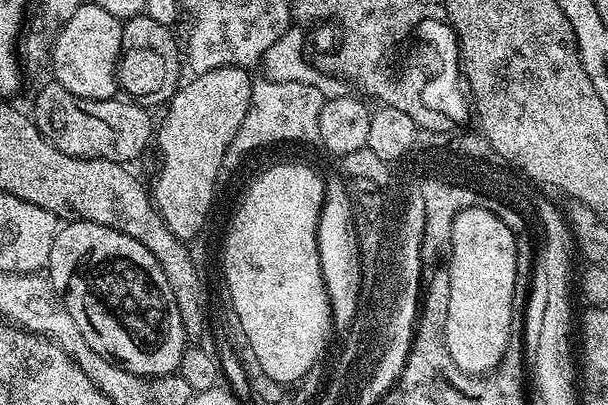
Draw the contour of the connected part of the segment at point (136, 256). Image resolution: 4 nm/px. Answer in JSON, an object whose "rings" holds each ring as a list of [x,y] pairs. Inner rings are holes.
{"rings":[[[87,220],[63,223],[52,242],[48,279],[53,288],[57,290],[58,297],[62,299],[64,306],[68,306],[68,314],[72,314],[80,334],[84,334],[84,342],[88,342],[88,346],[92,346],[92,350],[96,350],[96,354],[100,354],[105,360],[112,361],[113,364],[119,364],[125,372],[131,372],[133,376],[141,376],[143,378],[168,376],[177,373],[181,369],[182,356],[188,350],[188,344],[186,344],[188,343],[188,337],[184,322],[180,318],[180,306],[176,306],[176,298],[172,294],[172,286],[168,286],[168,278],[164,278],[164,270],[160,270],[160,262],[148,249],[140,246],[140,242],[136,242],[136,238],[128,238],[128,234],[124,234],[119,228],[100,226],[96,222],[88,222]]]}

